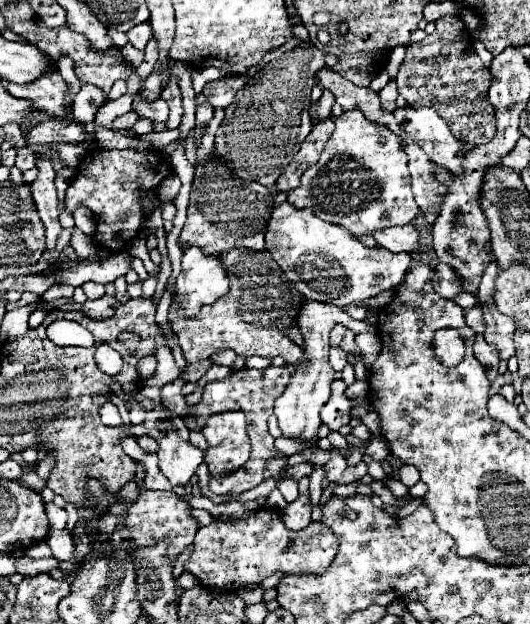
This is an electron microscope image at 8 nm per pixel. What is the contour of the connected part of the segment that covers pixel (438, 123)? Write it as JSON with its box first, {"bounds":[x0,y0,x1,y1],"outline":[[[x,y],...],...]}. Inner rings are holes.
{"bounds":[393,106,465,176],"outline":[[[405,106],[397,108],[393,114],[399,126],[415,138],[415,142],[423,148],[431,162],[445,166],[455,176],[463,174],[461,170],[465,158],[461,152],[463,144],[451,134],[447,122],[435,110]]]}

